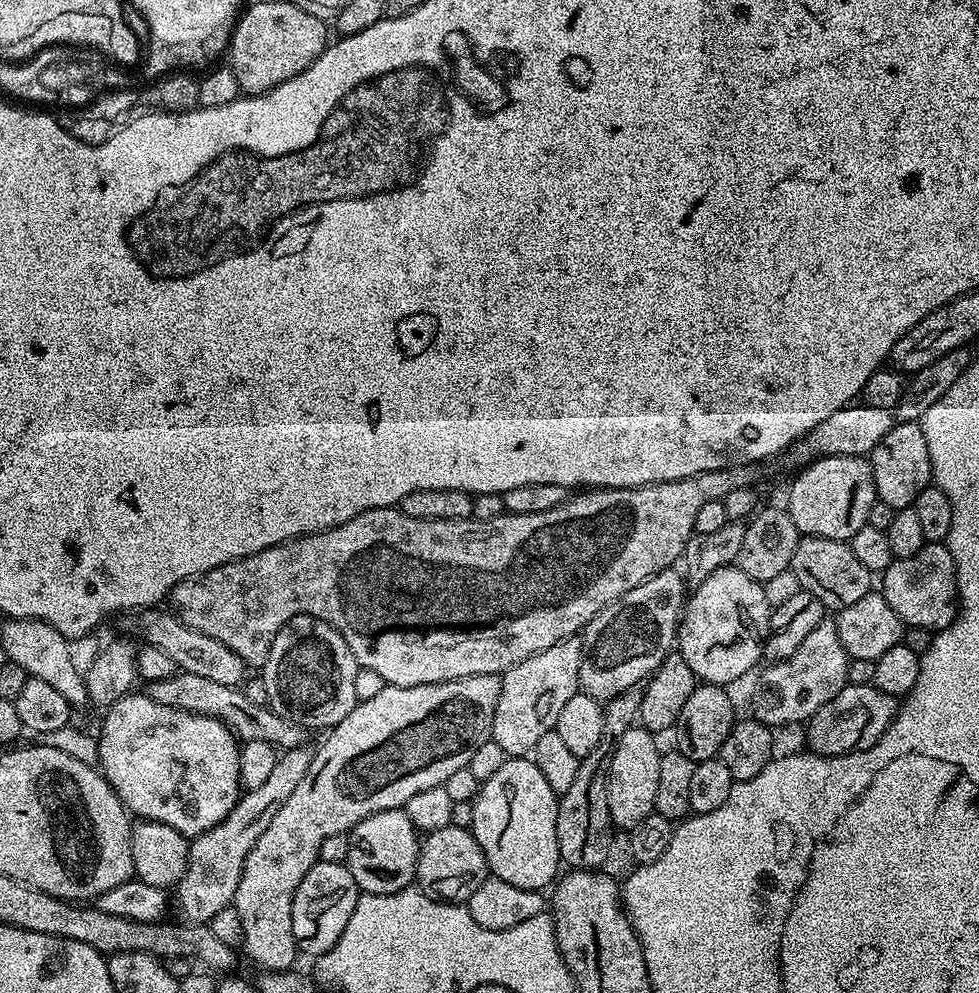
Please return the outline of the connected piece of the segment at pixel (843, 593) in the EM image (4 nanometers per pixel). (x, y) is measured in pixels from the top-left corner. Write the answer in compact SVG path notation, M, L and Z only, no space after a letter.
M804 536L794 550L791 570L798 577L801 589L814 594L814 598L818 598L818 602L822 602L828 610L854 606L858 598L874 588L873 573L868 572L858 558L854 558L851 543L842 540Z

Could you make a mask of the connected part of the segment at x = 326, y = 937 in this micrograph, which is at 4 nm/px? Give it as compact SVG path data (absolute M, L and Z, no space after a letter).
M320 860L305 867L302 882L294 885L292 893L292 933L297 949L309 958L326 954L326 950L333 948L338 938L342 938L342 930L346 930L346 922L350 922L350 914L354 914L354 906L361 895L347 863Z

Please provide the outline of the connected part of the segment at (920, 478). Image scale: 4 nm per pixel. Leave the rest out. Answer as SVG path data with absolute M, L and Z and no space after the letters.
M893 423L890 434L874 446L870 454L872 477L879 500L891 508L911 508L913 502L933 483L930 466L930 450L926 446L926 434L922 434L919 423Z

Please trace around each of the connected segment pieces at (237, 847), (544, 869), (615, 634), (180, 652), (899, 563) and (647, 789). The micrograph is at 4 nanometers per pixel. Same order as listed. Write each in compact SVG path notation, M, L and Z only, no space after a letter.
M308 746L283 749L277 755L274 770L266 782L245 791L234 810L230 810L230 814L226 814L218 826L206 830L189 843L186 874L182 874L174 889L174 904L180 907L181 921L207 924L214 914L218 914L218 910L229 907L235 901L238 882L242 878L242 866L246 866L246 854L257 851L264 835L275 825L272 823L276 815L289 807L290 794L298 790L302 778L306 778L306 770L310 770L312 754L313 749Z
M510 758L494 778L481 783L472 806L474 822L470 831L482 846L491 875L510 882L510 886L535 892L557 879L562 868L556 833L557 803L556 792L550 790L542 770L531 758Z
M675 567L654 574L646 582L634 586L622 598L615 600L597 614L584 627L582 639L582 666L580 667L580 686L588 696L607 702L626 690L643 685L652 671L668 657L678 640L678 629L682 609L686 603L686 580Z
M163 607L141 608L134 612L121 612L115 617L114 623L121 628L123 635L128 638L142 636L145 645L163 650L173 665L180 672L188 672L201 675L202 678L213 679L223 685L237 687L241 685L246 665L228 646L223 646L216 638L195 631L190 626L186 626L171 611Z
M927 542L910 558L893 559L892 565L882 573L879 591L890 602L890 610L898 614L907 627L926 627L933 634L950 626L958 615L956 595L956 563L950 556L947 543L929 544Z
M633 726L617 738L608 766L608 809L617 829L631 830L642 818L656 811L654 794L658 794L658 762L662 748L656 745L657 737L643 726Z

